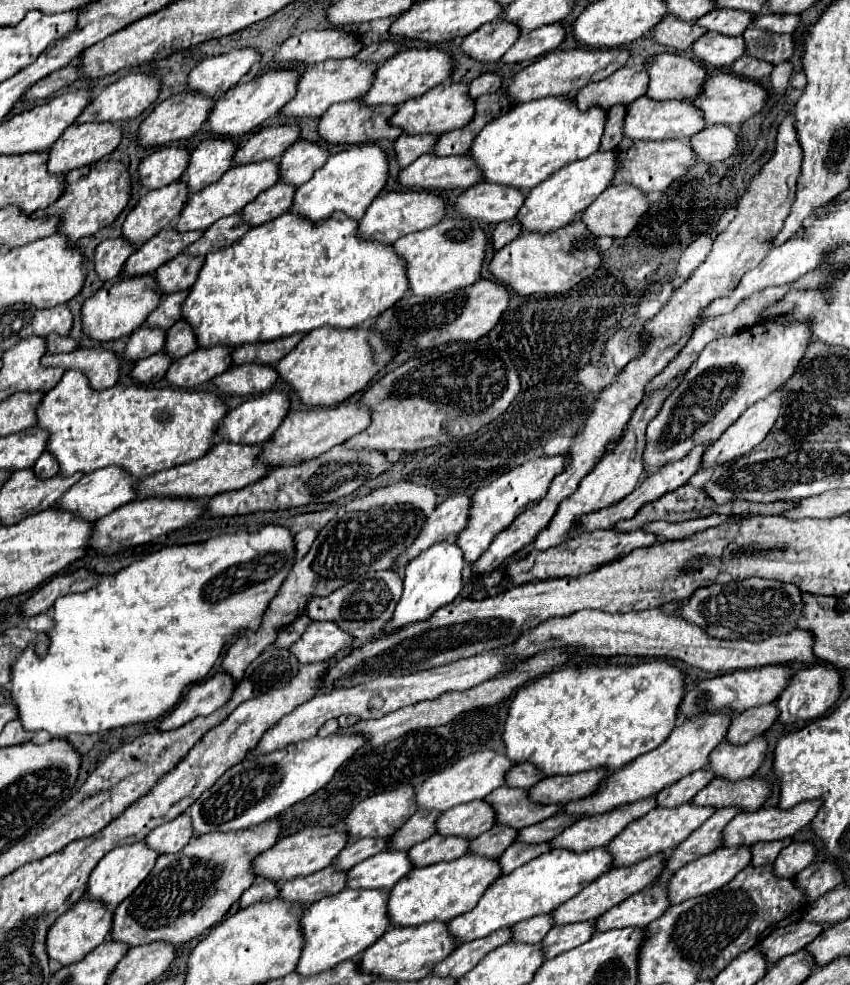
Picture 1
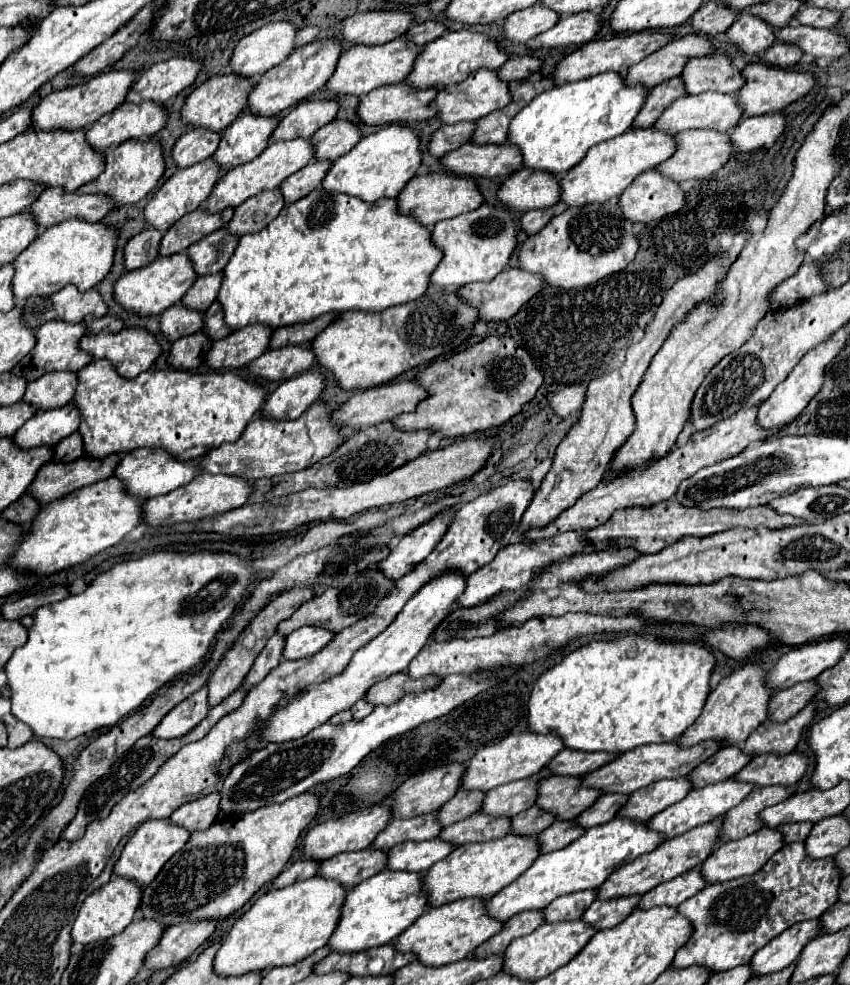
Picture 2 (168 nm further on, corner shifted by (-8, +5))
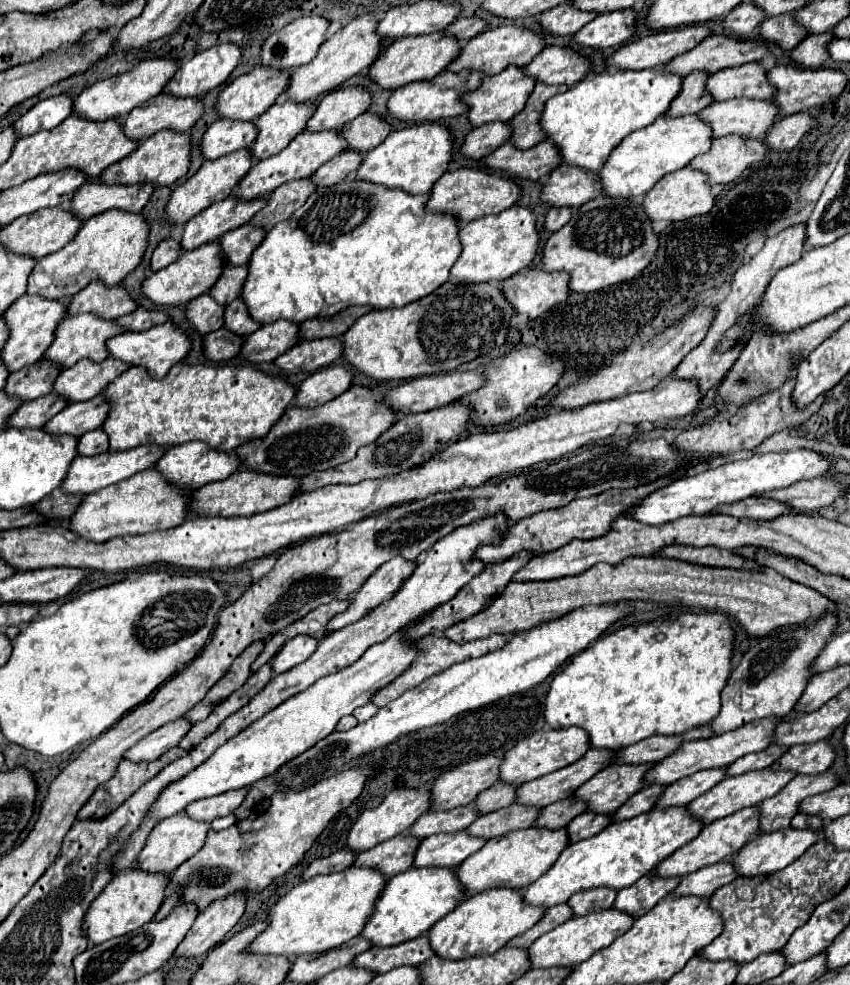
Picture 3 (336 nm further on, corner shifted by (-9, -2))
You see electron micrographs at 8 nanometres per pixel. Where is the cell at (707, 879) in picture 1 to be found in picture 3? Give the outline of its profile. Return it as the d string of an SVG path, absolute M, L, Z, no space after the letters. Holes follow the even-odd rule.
M781 829L781 831L773 831L773 833L759 833L755 835L735 857L735 869L739 871L739 875L767 875L779 869L785 869L787 865L791 865L795 859L799 859L813 843L817 843L823 835L823 829L813 831L813 829Z

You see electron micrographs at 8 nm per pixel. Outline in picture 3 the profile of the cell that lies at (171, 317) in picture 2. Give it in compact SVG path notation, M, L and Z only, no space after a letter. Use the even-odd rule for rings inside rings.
M209 293L199 295L197 299L193 299L187 305L187 319L201 335L221 329L223 327L223 313L225 313L225 307L219 305Z

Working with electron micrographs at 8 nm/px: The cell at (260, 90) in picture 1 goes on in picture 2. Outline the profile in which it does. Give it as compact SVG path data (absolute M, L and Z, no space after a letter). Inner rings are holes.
M334 38L312 42L294 50L282 64L270 68L266 74L260 76L260 80L252 86L248 94L248 104L244 112L254 116L278 116L282 110L288 110L294 104L302 102L306 96L310 96L326 84L326 80L334 72L334 64L338 62L340 52L340 44Z

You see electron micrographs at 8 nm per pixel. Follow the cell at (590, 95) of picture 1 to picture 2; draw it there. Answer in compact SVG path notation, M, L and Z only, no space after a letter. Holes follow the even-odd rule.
M684 36L668 42L660 50L646 56L640 64L634 64L624 74L624 80L628 86L642 84L646 88L654 88L664 80L670 80L674 76L680 76L684 64L692 56L706 56L712 54L712 44L702 36ZM648 72L650 80L644 80L644 74Z

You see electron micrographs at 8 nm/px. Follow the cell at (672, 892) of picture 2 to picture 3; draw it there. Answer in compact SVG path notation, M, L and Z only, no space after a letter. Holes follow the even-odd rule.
M719 861L715 865L707 865L695 873L689 873L681 879L679 887L673 891L675 895L699 895L711 897L719 887L735 881L739 875L731 861Z

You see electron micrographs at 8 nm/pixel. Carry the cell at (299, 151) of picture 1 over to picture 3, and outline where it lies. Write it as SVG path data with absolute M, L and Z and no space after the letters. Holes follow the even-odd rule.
M363 113L355 117L353 121L345 123L341 129L341 135L349 141L351 149L357 149L361 153L367 153L375 149L383 139L393 131L391 123L381 119L375 113Z

